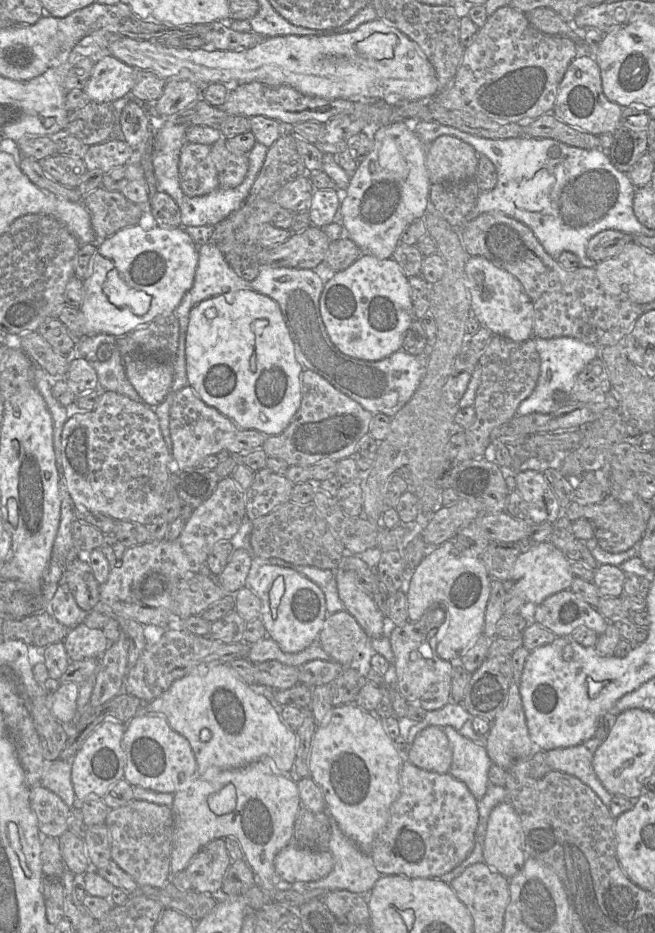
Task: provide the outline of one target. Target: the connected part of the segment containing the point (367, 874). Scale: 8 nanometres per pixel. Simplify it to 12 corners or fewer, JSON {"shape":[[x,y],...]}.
{"shape":[[331,818],[332,871],[318,881],[291,883],[367,895],[382,875]]}

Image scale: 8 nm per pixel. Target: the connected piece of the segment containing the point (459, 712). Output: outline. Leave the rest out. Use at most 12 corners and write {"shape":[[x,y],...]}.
{"shape":[[461,703],[426,712],[409,730],[406,749],[426,727],[460,731],[473,716]]}

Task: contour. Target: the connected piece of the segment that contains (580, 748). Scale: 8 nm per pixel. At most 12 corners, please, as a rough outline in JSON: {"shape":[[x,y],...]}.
{"shape":[[605,738],[547,751],[551,770],[577,777],[609,807],[613,795],[592,765]]}

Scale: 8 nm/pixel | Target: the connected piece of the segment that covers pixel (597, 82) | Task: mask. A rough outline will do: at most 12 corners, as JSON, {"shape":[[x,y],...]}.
{"shape":[[595,54],[577,56],[554,115],[594,135],[614,132],[623,107],[602,88]]}

